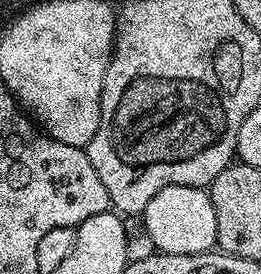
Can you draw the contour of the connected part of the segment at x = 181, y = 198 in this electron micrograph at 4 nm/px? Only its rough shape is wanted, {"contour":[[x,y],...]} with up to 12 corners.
{"contour":[[162,187],[142,220],[161,253],[216,245],[209,190]]}

